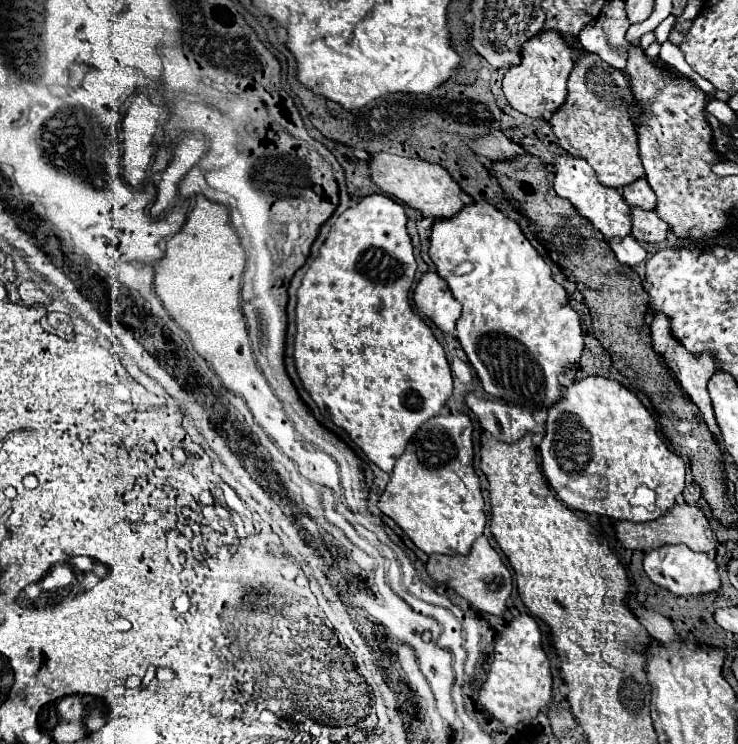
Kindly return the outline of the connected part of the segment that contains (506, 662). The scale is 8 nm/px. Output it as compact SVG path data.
M527 613L513 617L495 643L495 655L487 681L479 693L479 705L499 719L503 725L513 727L517 723L537 717L537 713L551 703L551 671L549 659L541 649L541 633L535 619Z

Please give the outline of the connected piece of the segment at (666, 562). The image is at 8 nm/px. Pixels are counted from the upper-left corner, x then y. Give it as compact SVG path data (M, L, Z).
M665 545L645 553L643 569L653 583L669 589L675 595L705 595L721 587L715 559L707 553L695 553L687 545Z

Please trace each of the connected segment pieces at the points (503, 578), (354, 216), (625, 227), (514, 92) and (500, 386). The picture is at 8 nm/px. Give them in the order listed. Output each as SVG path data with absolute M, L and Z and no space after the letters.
M479 537L469 555L429 555L429 561L425 563L427 573L439 581L455 589L457 595L467 599L473 607L479 611L487 611L491 615L503 615L507 609L507 599L511 595L511 573L503 565L499 553L491 547L487 537Z
M375 193L375 195L367 195L363 197L355 207L345 209L339 219L331 225L331 231L325 239L325 243L319 249L319 255L315 257L315 261L311 263L311 267L307 269L303 283L297 291L297 333L295 333L295 367L297 373L301 377L301 383L305 387L305 391L311 395L311 399L319 405L319 409L323 409L325 417L329 417L337 427L345 429L349 433L349 437L357 443L357 447L361 447L361 451L383 471L391 473L395 461L399 459L399 455L403 453L407 441L411 439L411 435L431 417L439 415L439 411L443 409L445 401L451 397L453 393L453 379L451 379L451 369L445 357L443 347L439 345L439 341L433 337L431 329L427 327L425 321L421 321L411 305L409 305L409 291L415 279L415 271L417 271L417 261L413 255L413 245L411 245L411 237L405 229L407 225L407 215L405 209L395 203L391 197Z
M561 151L561 155L555 159L553 167L555 167L555 183L553 183L553 187L555 187L557 195L563 197L563 199L569 199L577 207L577 211L593 223L593 227L597 231L601 231L607 239L627 237L631 233L631 217L629 217L631 209L621 199L617 189L603 187L597 181L593 167L585 159L577 159L577 157L565 155L565 151Z
M545 31L535 35L527 47L523 47L523 59L519 67L509 67L503 77L503 93L509 105L533 119L555 113L567 97L567 77L573 69L571 49L557 31Z
M487 201L465 205L457 217L433 223L429 257L453 297L463 305L461 319L457 321L457 339L475 369L483 391L527 411L555 405L563 397L559 375L581 359L583 335L579 315L571 309L565 289L553 281L549 265L527 241L519 225Z

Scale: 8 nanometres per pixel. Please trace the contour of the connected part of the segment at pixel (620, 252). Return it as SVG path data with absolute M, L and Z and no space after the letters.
M629 235L627 239L621 239L621 241L609 241L609 245L615 251L619 263L629 265L629 267L639 265L647 257L647 251L637 243L637 239L633 235Z

